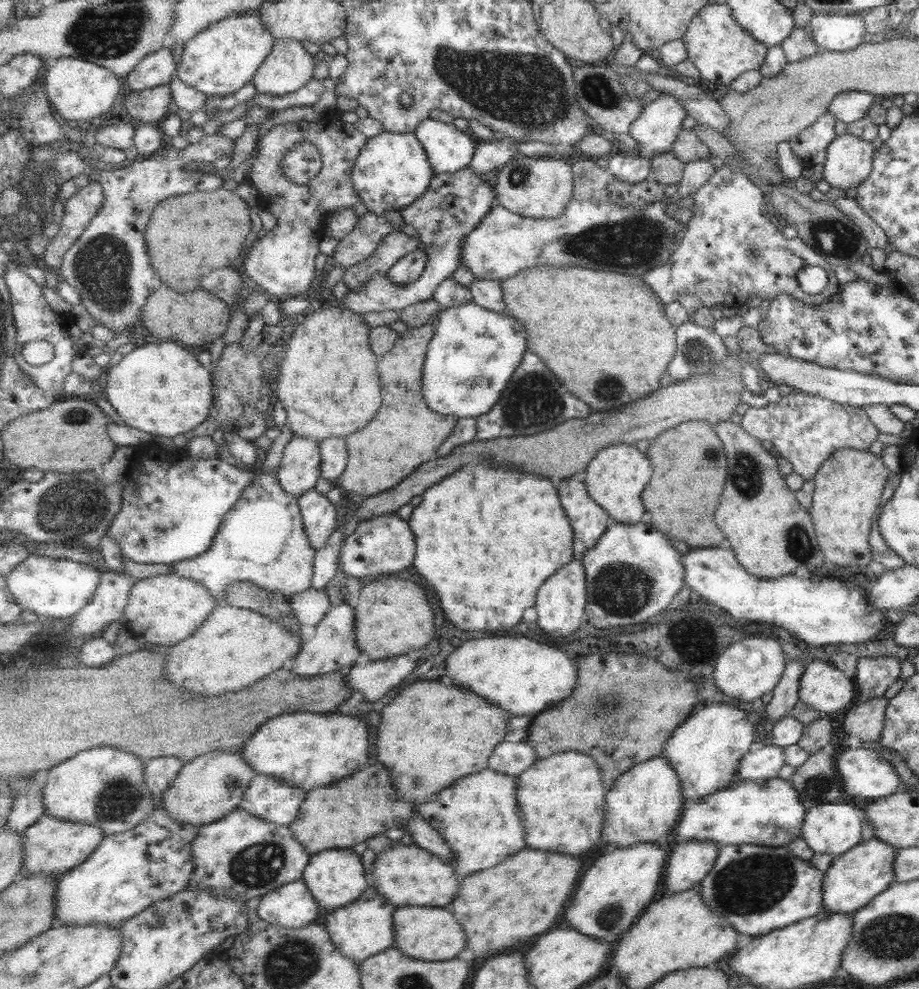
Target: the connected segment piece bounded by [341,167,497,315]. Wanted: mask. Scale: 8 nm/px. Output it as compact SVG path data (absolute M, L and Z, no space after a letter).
M471 167L454 173L436 173L428 191L417 198L412 205L400 209L404 222L412 225L420 234L421 248L427 253L429 262L424 274L409 284L393 283L387 273L377 273L360 290L349 290L341 302L344 307L361 315L367 312L399 312L424 301L429 301L440 284L457 272L463 262L465 238L488 216L497 203L495 188L478 175Z

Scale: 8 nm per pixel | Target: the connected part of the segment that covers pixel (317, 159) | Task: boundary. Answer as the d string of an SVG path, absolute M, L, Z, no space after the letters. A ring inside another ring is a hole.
M304 140L301 144L293 146L282 160L282 171L291 184L305 185L320 172L322 155L319 148Z

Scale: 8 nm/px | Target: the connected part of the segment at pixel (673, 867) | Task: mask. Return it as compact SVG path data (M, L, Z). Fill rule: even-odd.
M702 840L672 845L667 873L662 878L664 892L661 896L670 897L697 887L705 875L714 870L721 854L720 846L716 842Z

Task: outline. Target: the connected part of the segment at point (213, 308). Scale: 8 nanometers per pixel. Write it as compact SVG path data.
M161 286L153 298L149 298L145 306L145 326L153 332L153 336L161 340L182 344L195 351L205 350L205 345L221 338L229 326L233 307L221 302L217 296L205 290L197 290L193 294L179 294L169 286Z

